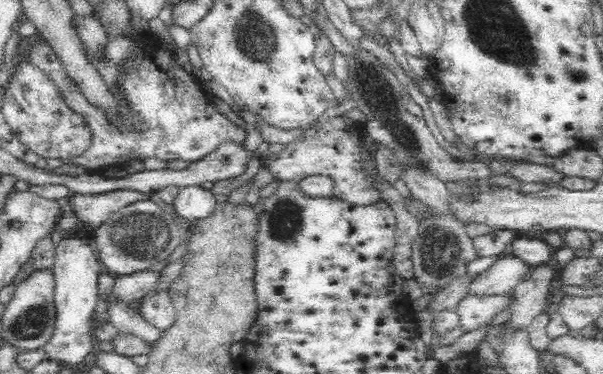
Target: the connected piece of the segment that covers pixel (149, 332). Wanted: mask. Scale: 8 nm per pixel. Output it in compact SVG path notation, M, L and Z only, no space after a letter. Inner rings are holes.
M114 297L109 299L108 313L112 326L119 332L127 332L140 338L140 340L144 340L144 344L150 346L150 349L162 336L163 332L149 325L140 313L135 313L130 308L130 304L118 302Z

